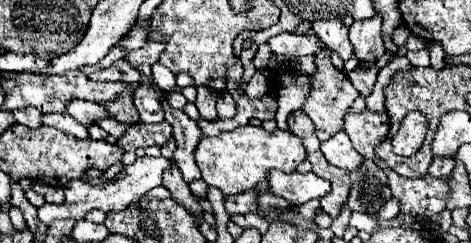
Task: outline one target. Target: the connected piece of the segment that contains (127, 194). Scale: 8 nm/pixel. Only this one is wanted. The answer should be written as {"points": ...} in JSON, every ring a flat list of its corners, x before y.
{"points":[[141,156,137,158,131,166,125,166,113,180,107,180,101,186,91,186,87,180,71,180,65,186,65,204,43,204,41,208,37,208,37,216,43,224,51,224,57,218,83,218,89,210,103,210,103,212,119,212,125,210,125,206,137,198,141,198,143,194,147,194,151,188,159,186,161,182,161,174,165,168,169,168,169,160,165,160,163,156,159,158,151,158,151,156]]}

